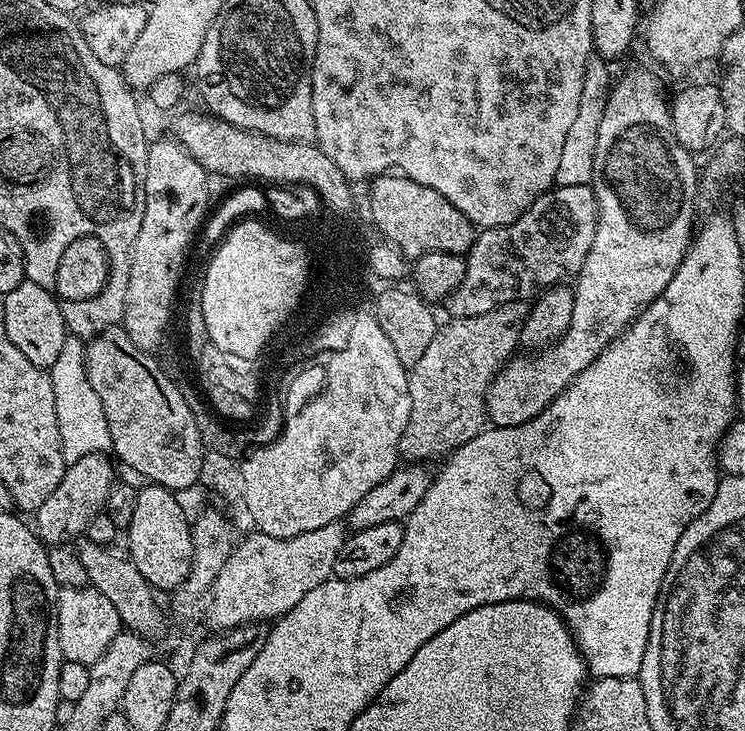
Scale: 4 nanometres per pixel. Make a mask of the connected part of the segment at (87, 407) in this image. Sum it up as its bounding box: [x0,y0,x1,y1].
[48,334,112,465]

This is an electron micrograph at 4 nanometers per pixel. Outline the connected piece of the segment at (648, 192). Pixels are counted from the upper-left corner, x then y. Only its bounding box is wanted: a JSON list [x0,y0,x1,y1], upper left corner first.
[484,68,698,427]

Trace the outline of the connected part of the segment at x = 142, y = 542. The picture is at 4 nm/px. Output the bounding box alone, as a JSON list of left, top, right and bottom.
[126,483,194,589]

